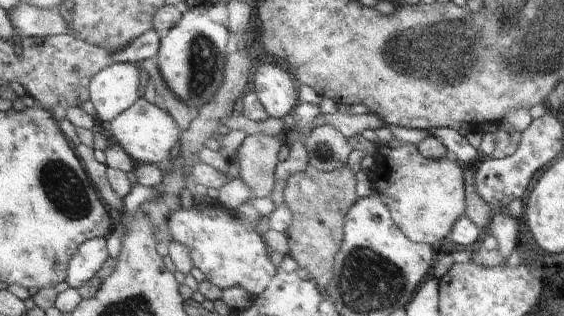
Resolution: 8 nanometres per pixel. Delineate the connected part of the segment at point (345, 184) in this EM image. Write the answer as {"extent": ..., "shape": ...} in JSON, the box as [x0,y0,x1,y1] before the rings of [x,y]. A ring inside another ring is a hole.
{"extent":[283,164,360,291],"shape":[[[308,164],[304,171],[290,175],[283,189],[283,203],[292,214],[292,221],[284,233],[289,246],[288,255],[292,256],[299,263],[300,268],[306,269],[310,273],[311,278],[324,291],[332,283],[332,276],[335,273],[336,255],[344,247],[344,228],[347,222],[348,212],[360,198],[360,195],[356,193],[356,188],[357,178],[352,169],[350,169],[349,164],[346,164],[346,167],[342,167],[340,171],[331,172],[316,169],[316,167]]]}

